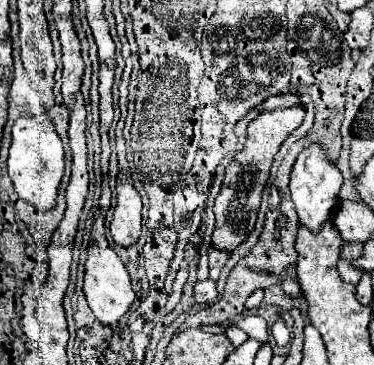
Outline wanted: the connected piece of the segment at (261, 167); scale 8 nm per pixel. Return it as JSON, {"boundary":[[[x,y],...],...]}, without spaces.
{"boundary":[[[301,104],[285,110],[273,110],[273,112],[261,112],[255,120],[247,126],[247,142],[245,148],[231,160],[231,164],[225,170],[225,180],[221,184],[221,192],[215,198],[215,232],[213,232],[213,246],[217,250],[233,252],[245,238],[253,232],[257,210],[261,206],[261,194],[269,180],[269,168],[279,152],[283,140],[301,126],[305,118],[305,110]]]}

